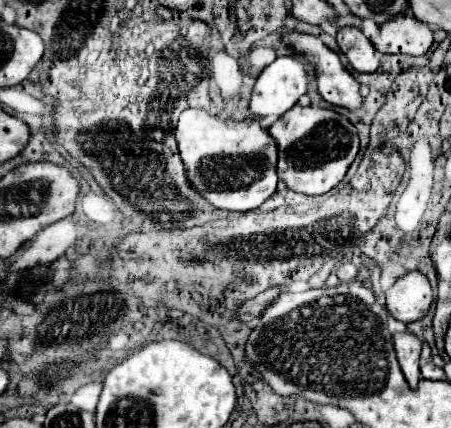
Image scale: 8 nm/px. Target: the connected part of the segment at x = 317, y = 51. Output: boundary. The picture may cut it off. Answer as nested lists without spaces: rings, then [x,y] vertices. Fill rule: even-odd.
[[[285,35],[285,41],[297,51],[303,51],[305,59],[317,71],[317,89],[319,95],[335,105],[349,111],[363,107],[363,97],[359,93],[359,81],[343,67],[339,55],[331,51],[321,39],[313,35]]]

